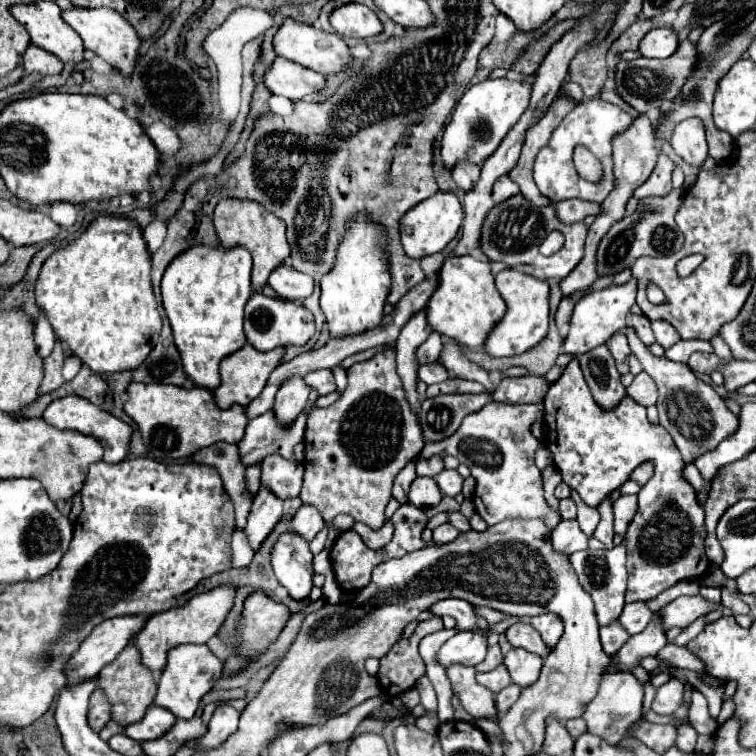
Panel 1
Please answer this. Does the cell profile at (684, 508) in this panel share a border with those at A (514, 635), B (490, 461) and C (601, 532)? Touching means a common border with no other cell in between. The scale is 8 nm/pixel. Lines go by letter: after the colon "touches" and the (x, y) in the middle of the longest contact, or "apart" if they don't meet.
A: apart
B: touches (543, 410)
C: touches (602, 500)

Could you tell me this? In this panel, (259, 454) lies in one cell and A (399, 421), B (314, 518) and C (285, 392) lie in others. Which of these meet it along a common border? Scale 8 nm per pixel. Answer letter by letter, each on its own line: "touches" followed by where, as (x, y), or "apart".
A: touches (305, 426)
B: apart
C: touches (289, 424)

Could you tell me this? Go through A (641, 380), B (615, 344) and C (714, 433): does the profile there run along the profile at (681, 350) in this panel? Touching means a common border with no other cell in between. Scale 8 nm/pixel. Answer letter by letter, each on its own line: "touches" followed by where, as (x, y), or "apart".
A: apart
B: apart
C: touches (674, 360)

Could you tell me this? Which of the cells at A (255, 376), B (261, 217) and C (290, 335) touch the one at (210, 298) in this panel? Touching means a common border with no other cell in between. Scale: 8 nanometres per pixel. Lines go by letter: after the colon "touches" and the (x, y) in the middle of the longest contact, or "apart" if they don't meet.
A: touches (221, 360)
B: touches (250, 256)
C: touches (243, 317)

